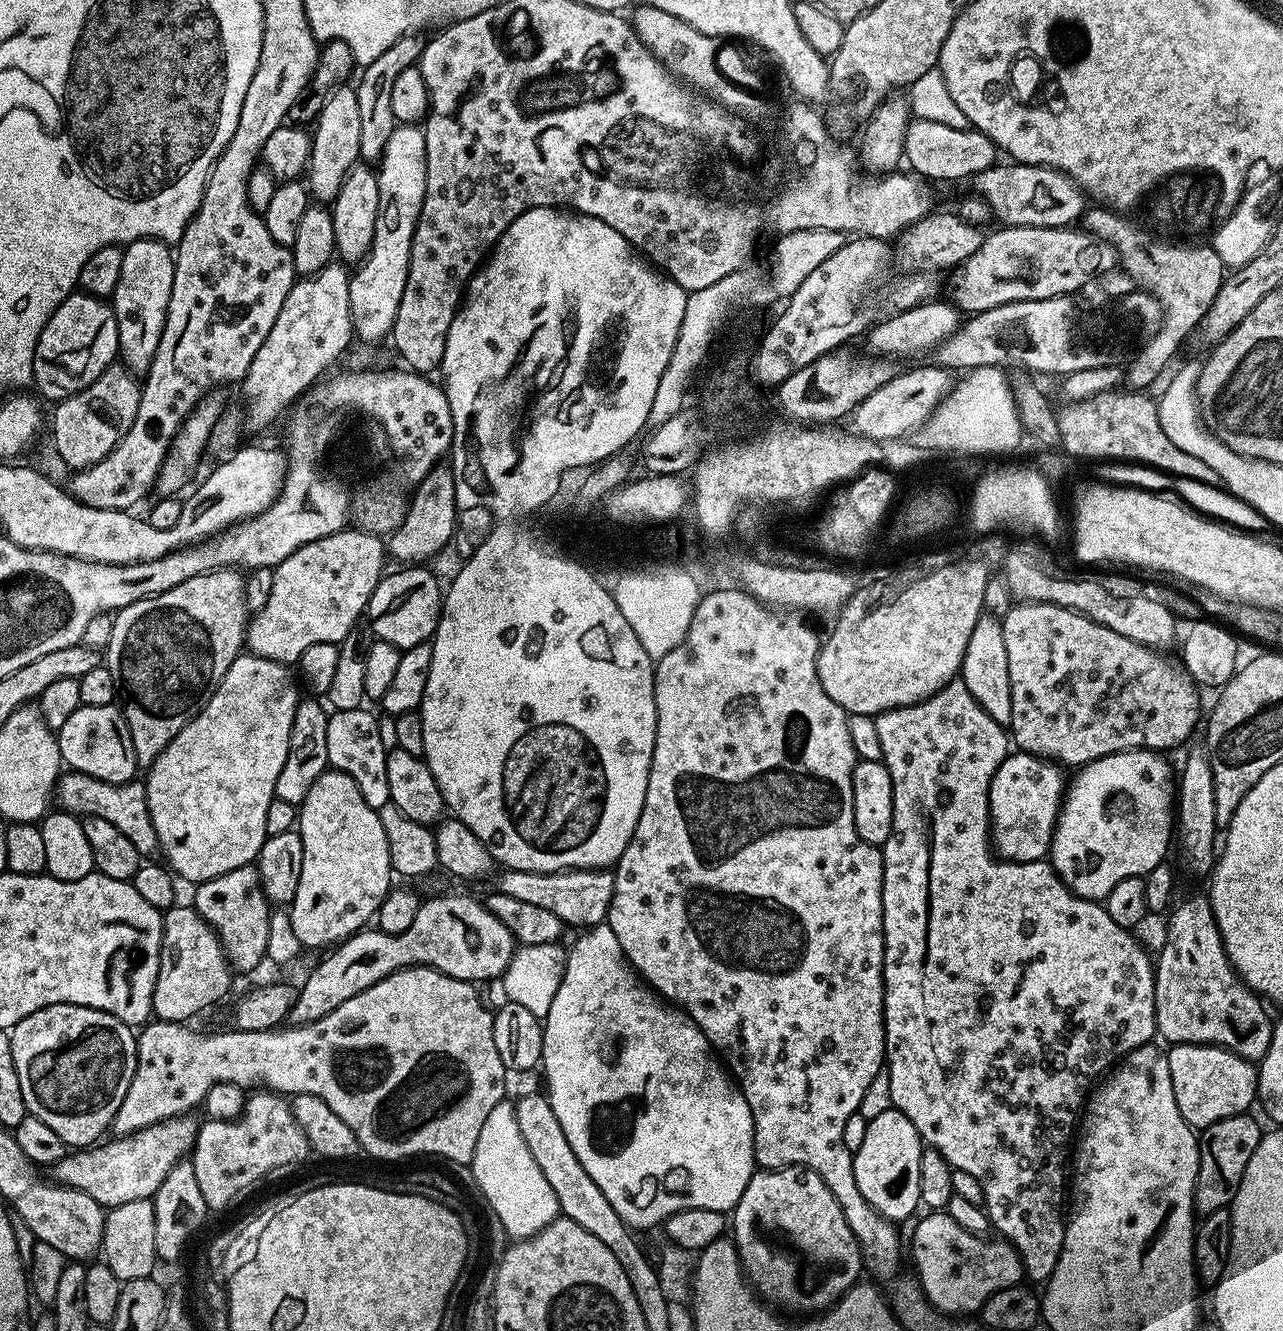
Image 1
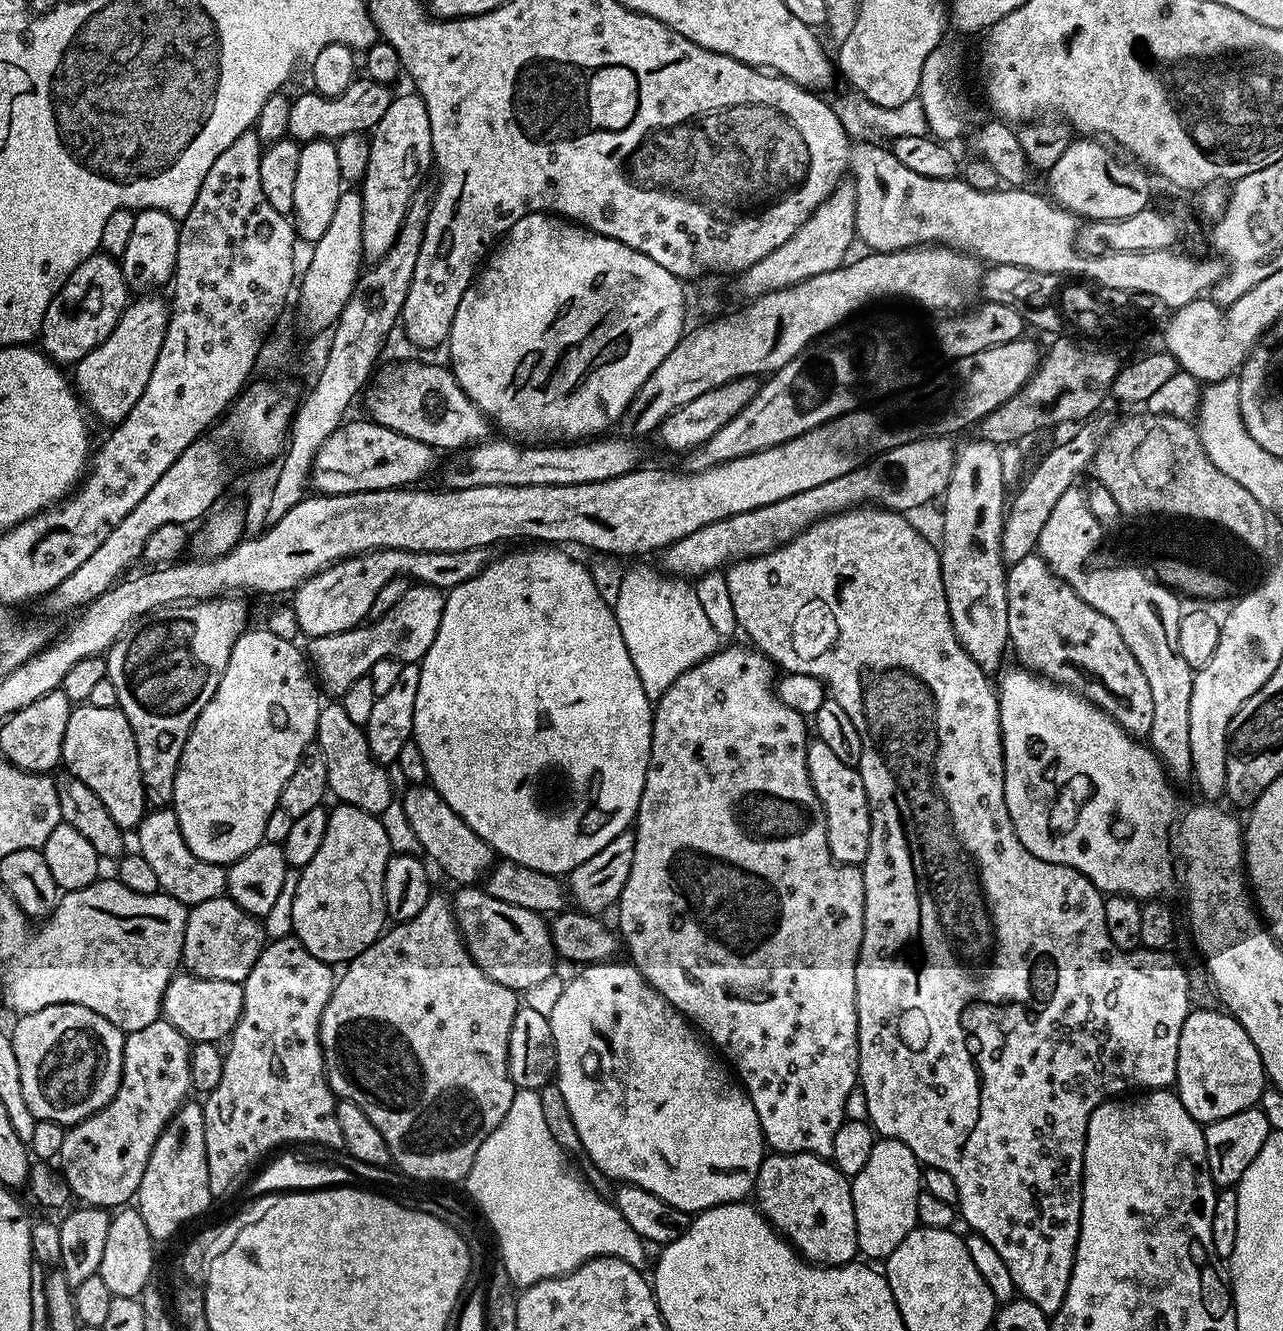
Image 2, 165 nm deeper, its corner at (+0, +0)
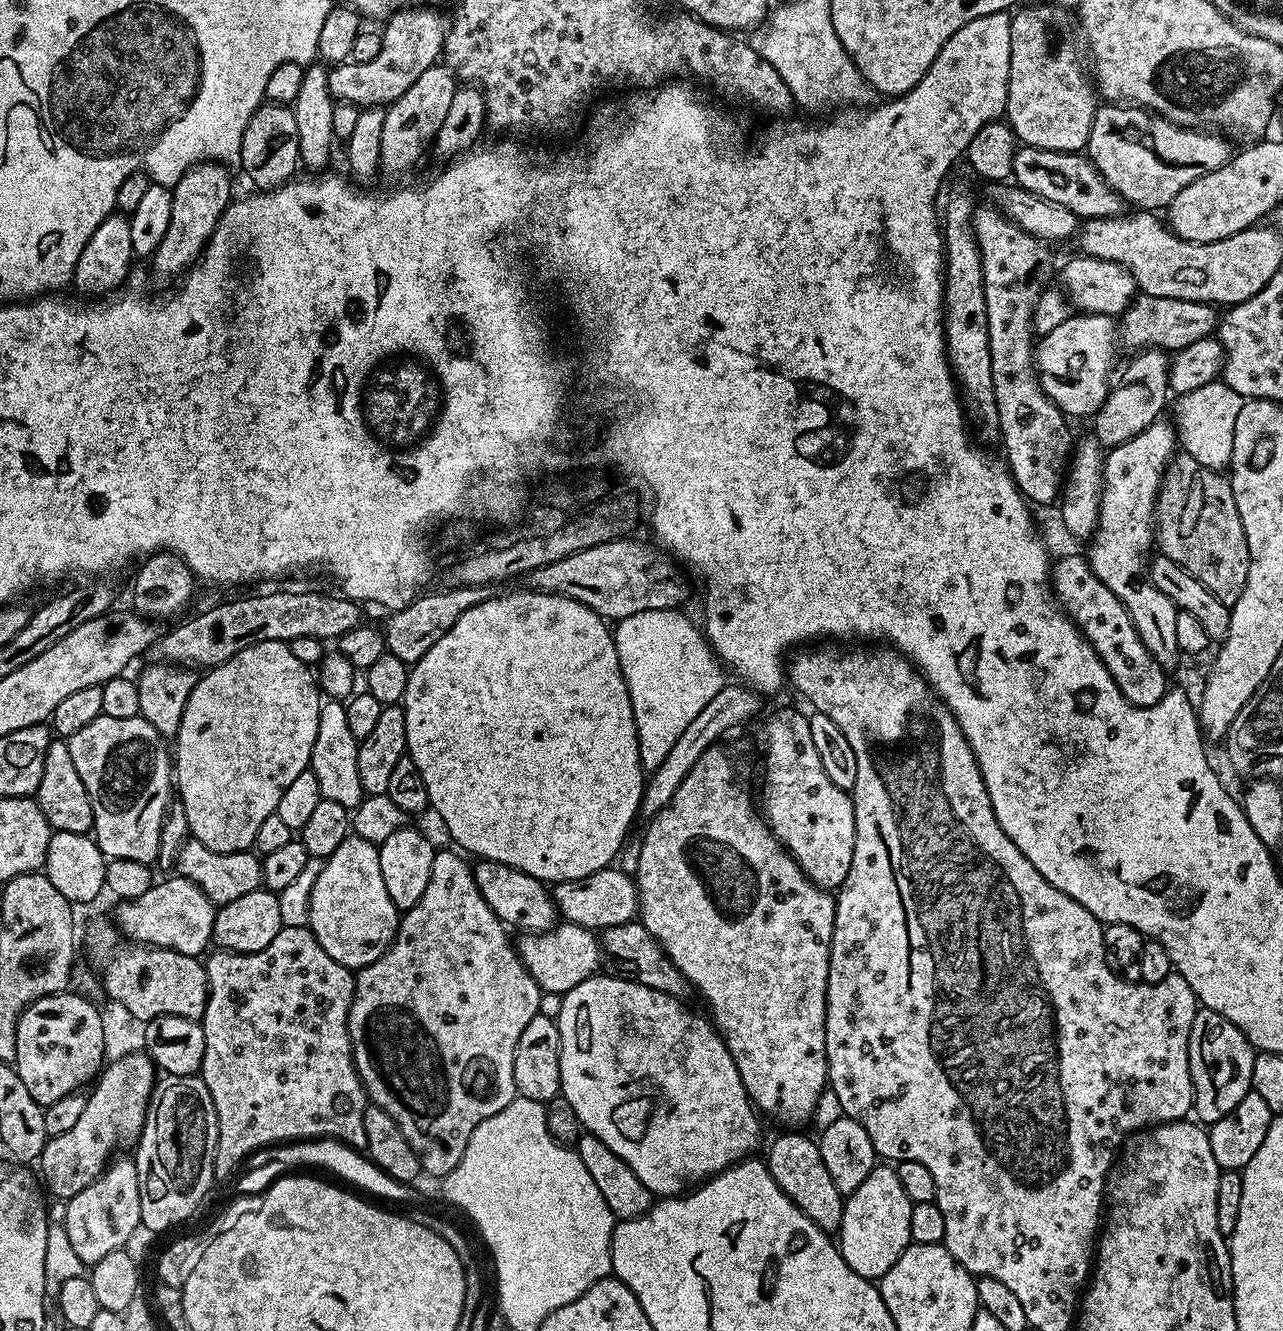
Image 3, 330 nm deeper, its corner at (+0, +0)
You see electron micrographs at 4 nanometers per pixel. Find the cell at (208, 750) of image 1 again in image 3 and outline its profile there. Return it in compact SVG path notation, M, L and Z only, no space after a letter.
M282 640L274 642L258 642L254 646L246 646L234 658L230 658L217 668L207 669L206 674L197 679L194 690L186 702L186 710L182 714L180 729L176 731L174 743L176 743L176 756L174 755L174 784L178 789L178 799L186 810L188 819L188 831L202 846L206 846L215 852L242 852L251 849L254 845L254 834L258 834L258 826L262 821L270 818L270 814L276 811L278 798L282 798L282 790L298 778L298 774L309 771L312 763L312 751L314 750L314 738L318 738L318 714L322 703L322 693L317 685L317 677L313 669L307 664L298 662L294 654L288 649L287 643Z

